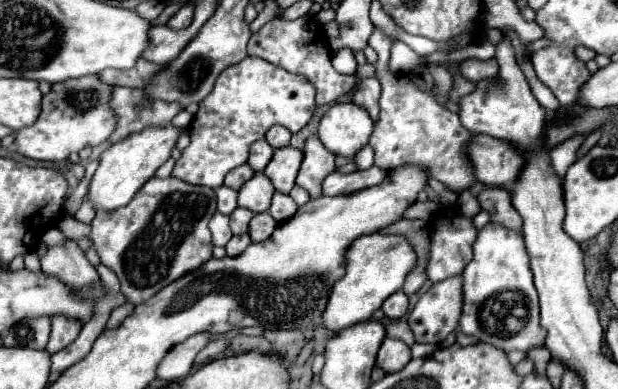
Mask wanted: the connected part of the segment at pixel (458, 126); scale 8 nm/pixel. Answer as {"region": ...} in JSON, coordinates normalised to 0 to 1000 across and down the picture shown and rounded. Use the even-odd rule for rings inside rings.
{"region":[[[607,77],[597,98],[597,118],[610,134],[610,195],[617,206],[617,293],[607,334],[597,355],[597,375],[607,386],[607,422],[617,432],[646,432],[672,422],[691,437],[691,447],[733,488],[752,488],[769,468],[759,411],[752,411],[752,375],[759,360],[756,329],[749,329],[743,298],[710,272],[704,252],[684,231],[675,231],[655,190],[633,190],[626,180],[629,129],[636,98]]]}

